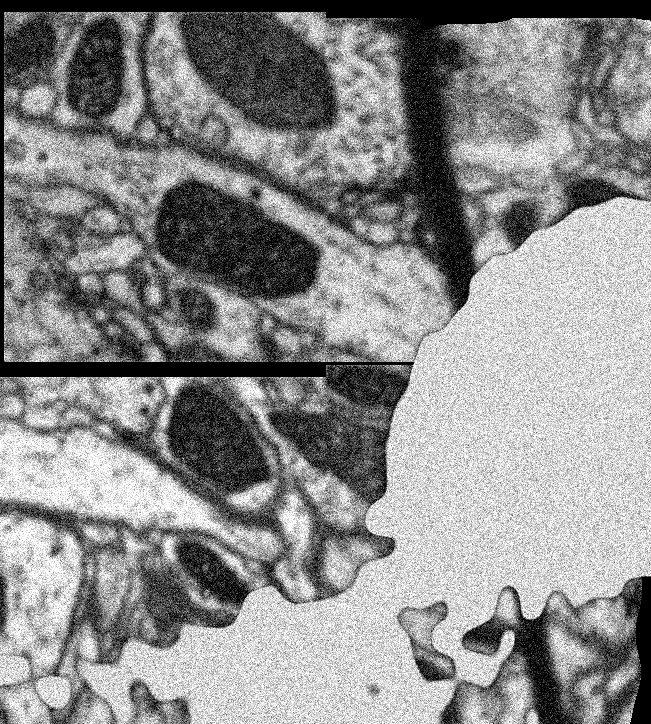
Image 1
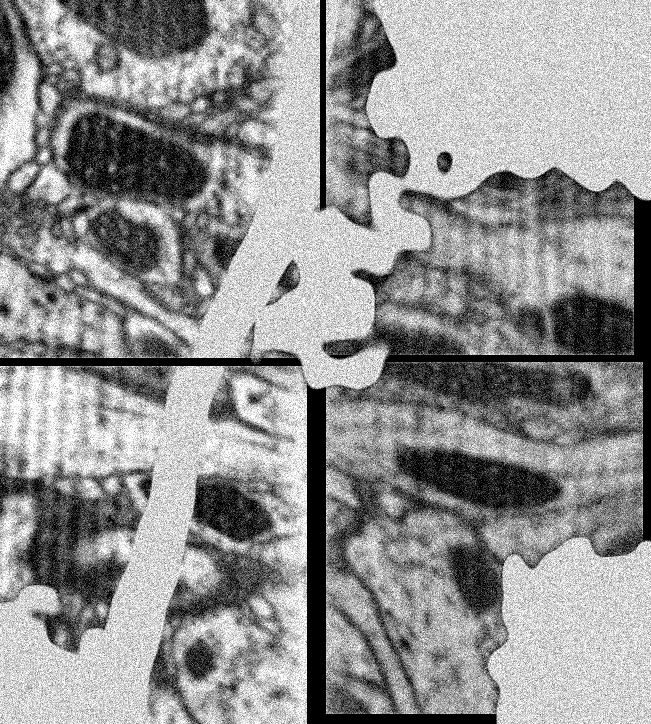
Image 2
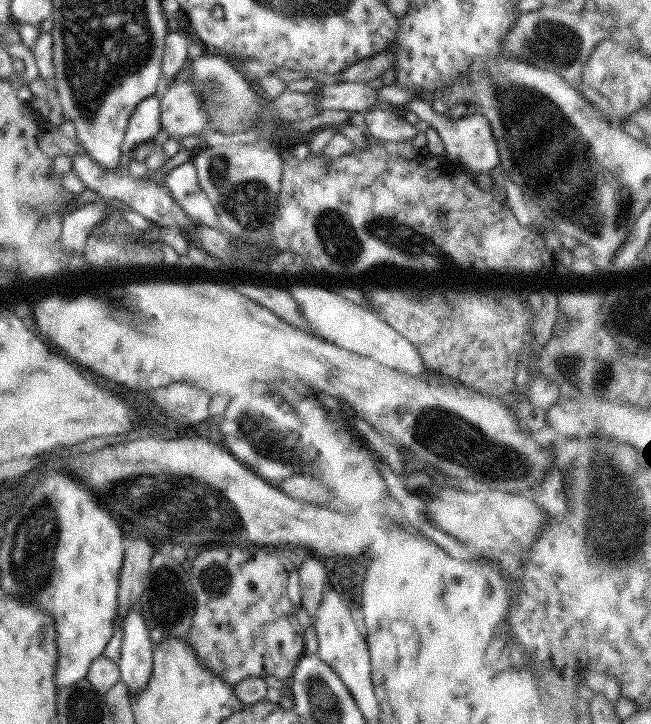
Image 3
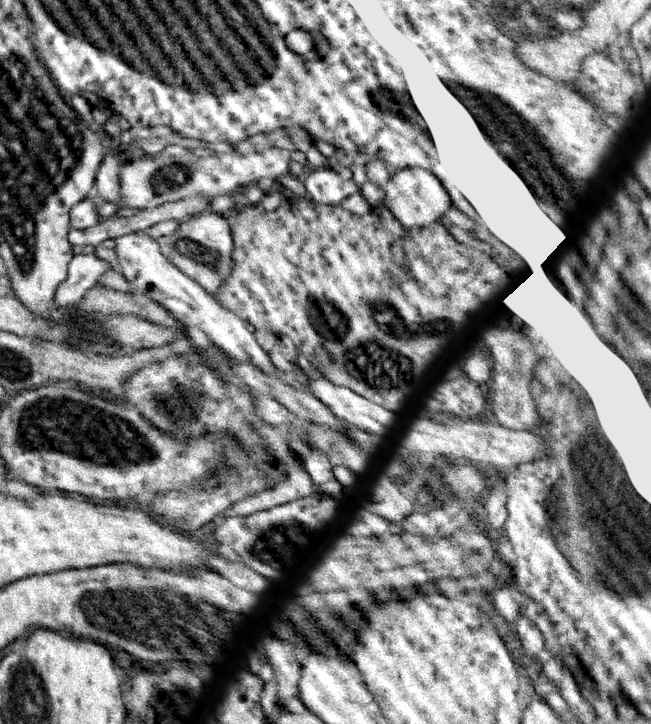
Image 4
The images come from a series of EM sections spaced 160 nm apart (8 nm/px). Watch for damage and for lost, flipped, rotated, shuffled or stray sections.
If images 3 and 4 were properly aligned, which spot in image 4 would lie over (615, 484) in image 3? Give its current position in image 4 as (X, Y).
(607, 512)

